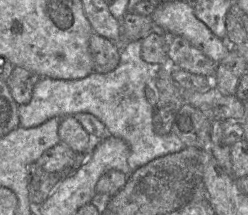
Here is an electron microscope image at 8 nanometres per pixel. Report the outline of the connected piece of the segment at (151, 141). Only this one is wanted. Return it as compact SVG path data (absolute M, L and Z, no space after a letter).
M142 39L131 41L121 47L119 64L110 72L93 71L84 78L73 80L41 77L33 86L31 101L18 107L19 126L33 128L54 117L91 113L103 122L108 135L121 138L129 145L128 164L135 171L158 157L179 152L186 147L173 132L166 135L155 132L155 106L145 96L145 88L149 85L152 85L152 78L149 75L149 63L142 58Z

